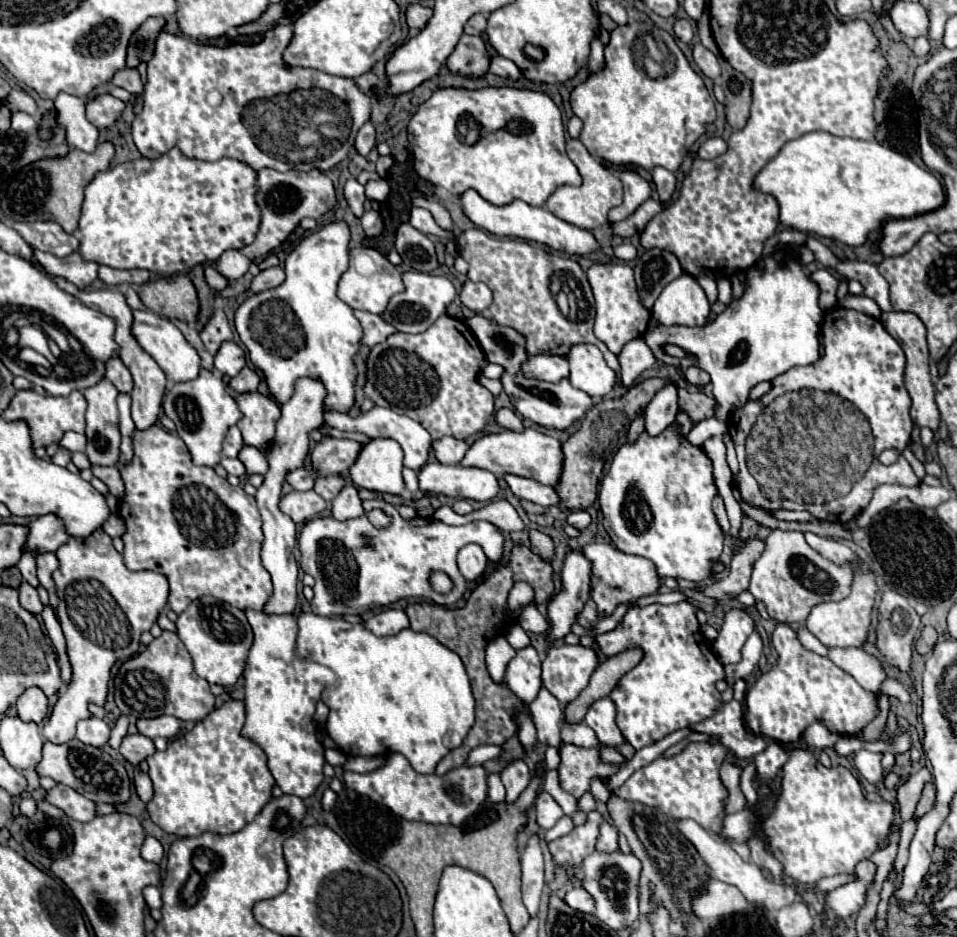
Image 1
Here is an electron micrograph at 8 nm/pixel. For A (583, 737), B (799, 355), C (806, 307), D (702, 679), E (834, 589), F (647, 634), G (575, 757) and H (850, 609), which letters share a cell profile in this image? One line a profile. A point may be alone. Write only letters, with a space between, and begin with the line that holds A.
A
B C
D F
E
G
H

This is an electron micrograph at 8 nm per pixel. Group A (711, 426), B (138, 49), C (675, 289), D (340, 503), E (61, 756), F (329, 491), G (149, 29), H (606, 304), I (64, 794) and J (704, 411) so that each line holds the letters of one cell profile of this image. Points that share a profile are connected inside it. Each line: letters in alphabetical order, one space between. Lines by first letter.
A
B G
C
D
E
F
H
I
J

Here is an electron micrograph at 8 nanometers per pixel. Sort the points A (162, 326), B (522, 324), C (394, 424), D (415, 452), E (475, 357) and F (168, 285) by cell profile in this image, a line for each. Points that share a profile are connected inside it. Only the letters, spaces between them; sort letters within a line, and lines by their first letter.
A
B
C D
E
F

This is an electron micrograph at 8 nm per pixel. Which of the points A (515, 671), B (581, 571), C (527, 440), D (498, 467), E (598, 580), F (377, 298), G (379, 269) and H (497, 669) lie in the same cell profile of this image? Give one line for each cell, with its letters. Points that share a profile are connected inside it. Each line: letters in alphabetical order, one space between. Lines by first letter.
A
B
C D
E
F G
H

